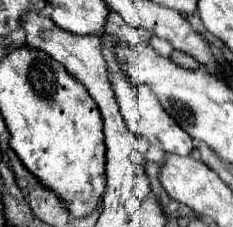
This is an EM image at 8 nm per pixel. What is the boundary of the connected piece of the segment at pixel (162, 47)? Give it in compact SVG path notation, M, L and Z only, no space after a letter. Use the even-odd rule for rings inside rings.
M153 35L153 37L151 37L151 47L153 47L161 57L171 57L171 53L175 51L171 43L167 43L167 41L159 39L157 35Z

